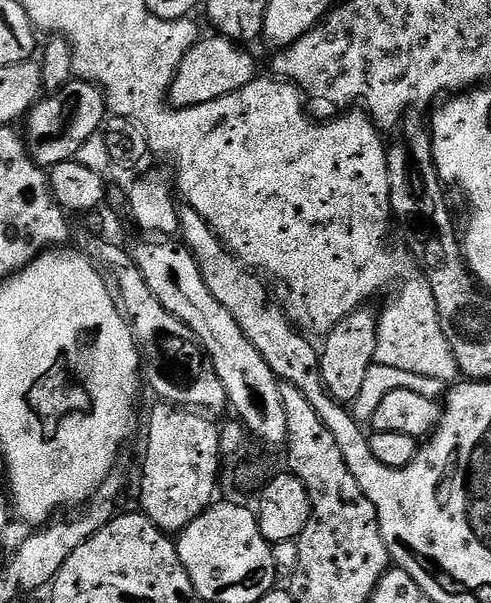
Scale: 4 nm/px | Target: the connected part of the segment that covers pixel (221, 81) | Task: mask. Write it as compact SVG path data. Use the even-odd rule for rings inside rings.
M221 35L214 37L203 36L192 48L186 52L180 67L176 71L173 83L170 84L170 96L168 98L171 106L176 109L191 109L204 103L212 103L224 95L232 95L255 84L259 76L258 65L254 62L254 57L250 53L245 53L245 48L239 47L235 42L230 41Z

